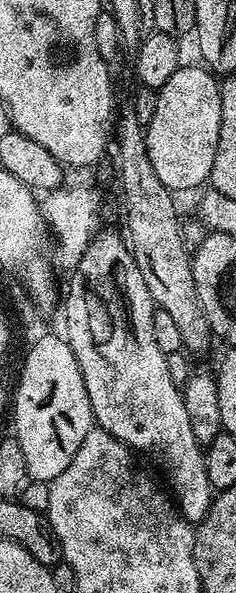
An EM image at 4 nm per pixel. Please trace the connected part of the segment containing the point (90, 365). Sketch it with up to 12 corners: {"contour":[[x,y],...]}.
{"contour":[[122,235],[68,275],[63,334],[94,423],[215,497],[155,307]]}

